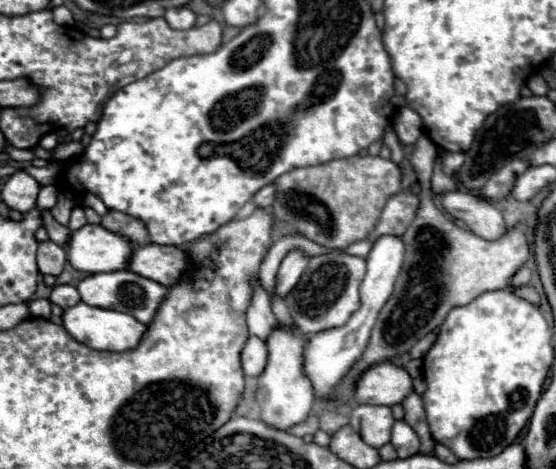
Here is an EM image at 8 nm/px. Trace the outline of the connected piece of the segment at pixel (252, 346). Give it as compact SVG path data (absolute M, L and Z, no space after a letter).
M249 337L243 353L241 353L241 363L243 363L243 371L245 375L253 375L259 377L267 365L267 343L261 341L259 337Z

